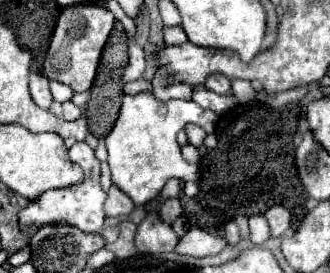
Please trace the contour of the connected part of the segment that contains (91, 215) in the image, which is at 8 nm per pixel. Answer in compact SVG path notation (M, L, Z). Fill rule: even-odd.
M75 143L69 149L69 159L83 169L85 173L83 183L77 187L69 187L69 189L51 189L49 193L43 193L37 201L31 201L29 207L21 211L21 217L19 217L19 223L23 229L31 225L47 225L53 221L65 221L69 225L79 227L85 233L101 231L101 225L105 221L105 211L103 211L105 191L99 185L99 159L95 157L93 149L87 143Z

